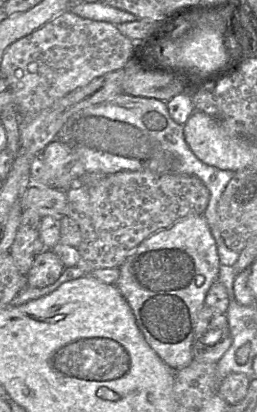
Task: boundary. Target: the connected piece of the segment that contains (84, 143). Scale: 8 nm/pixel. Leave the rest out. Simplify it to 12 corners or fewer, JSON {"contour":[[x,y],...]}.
{"contour":[[122,93],[75,112],[55,140],[86,173],[199,178],[220,264],[219,199],[235,172],[196,157],[165,101]]}

